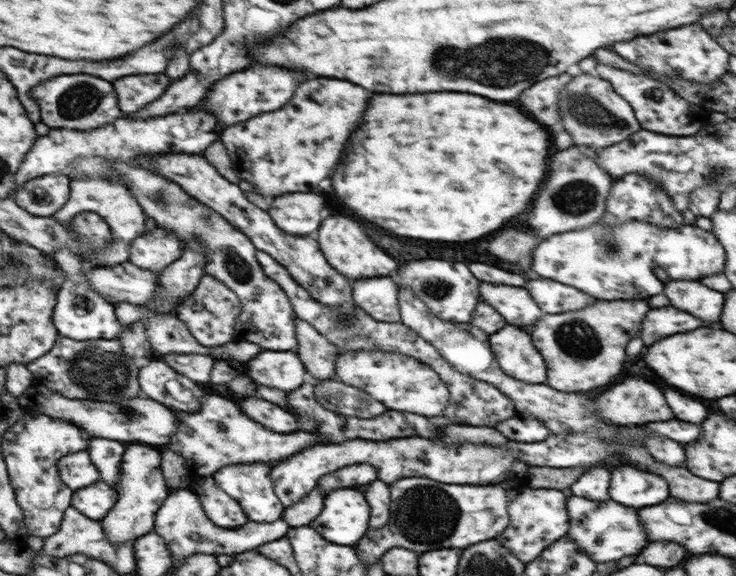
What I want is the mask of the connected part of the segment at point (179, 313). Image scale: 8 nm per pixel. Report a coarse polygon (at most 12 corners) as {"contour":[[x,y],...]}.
{"contour":[[208,274],[174,310],[198,343],[234,340],[242,303]]}

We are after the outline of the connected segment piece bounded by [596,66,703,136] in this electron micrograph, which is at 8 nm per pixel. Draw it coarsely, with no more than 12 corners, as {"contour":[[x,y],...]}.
{"contour":[[598,66],[642,129],[693,136],[697,106],[666,84]]}

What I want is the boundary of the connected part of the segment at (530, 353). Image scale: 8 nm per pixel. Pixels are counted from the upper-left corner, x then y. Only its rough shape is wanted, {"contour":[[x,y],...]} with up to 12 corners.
{"contour":[[508,324],[490,335],[508,376],[546,382],[546,364],[526,332]]}

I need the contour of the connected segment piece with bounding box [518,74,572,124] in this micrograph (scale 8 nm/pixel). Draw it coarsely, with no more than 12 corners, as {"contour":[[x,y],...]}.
{"contour":[[570,74],[536,82],[518,104],[542,124],[558,124],[558,96]]}

